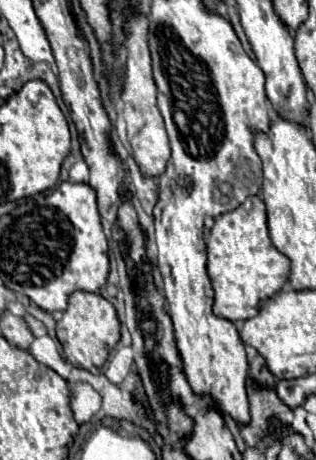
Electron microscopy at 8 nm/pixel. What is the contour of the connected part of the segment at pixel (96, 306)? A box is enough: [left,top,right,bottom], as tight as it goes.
[57,291,119,369]

